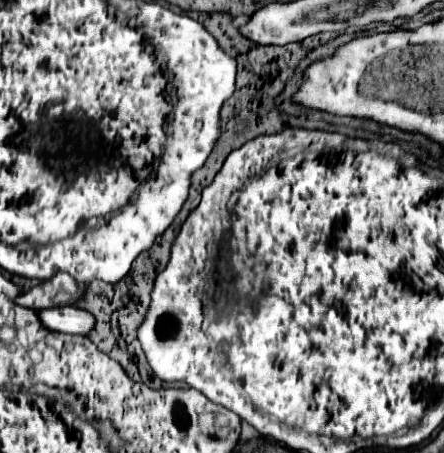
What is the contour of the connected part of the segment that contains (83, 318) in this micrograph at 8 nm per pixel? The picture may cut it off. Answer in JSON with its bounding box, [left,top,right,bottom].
[39,307,95,337]

